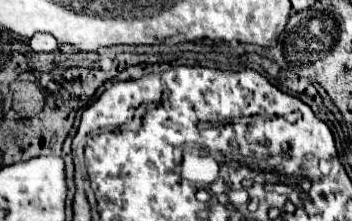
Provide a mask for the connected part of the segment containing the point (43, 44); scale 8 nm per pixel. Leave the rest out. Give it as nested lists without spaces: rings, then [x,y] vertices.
[[[38,33],[38,35],[34,35],[30,39],[30,47],[32,47],[32,51],[54,51],[58,47],[58,43],[56,43],[56,39],[52,35]]]

